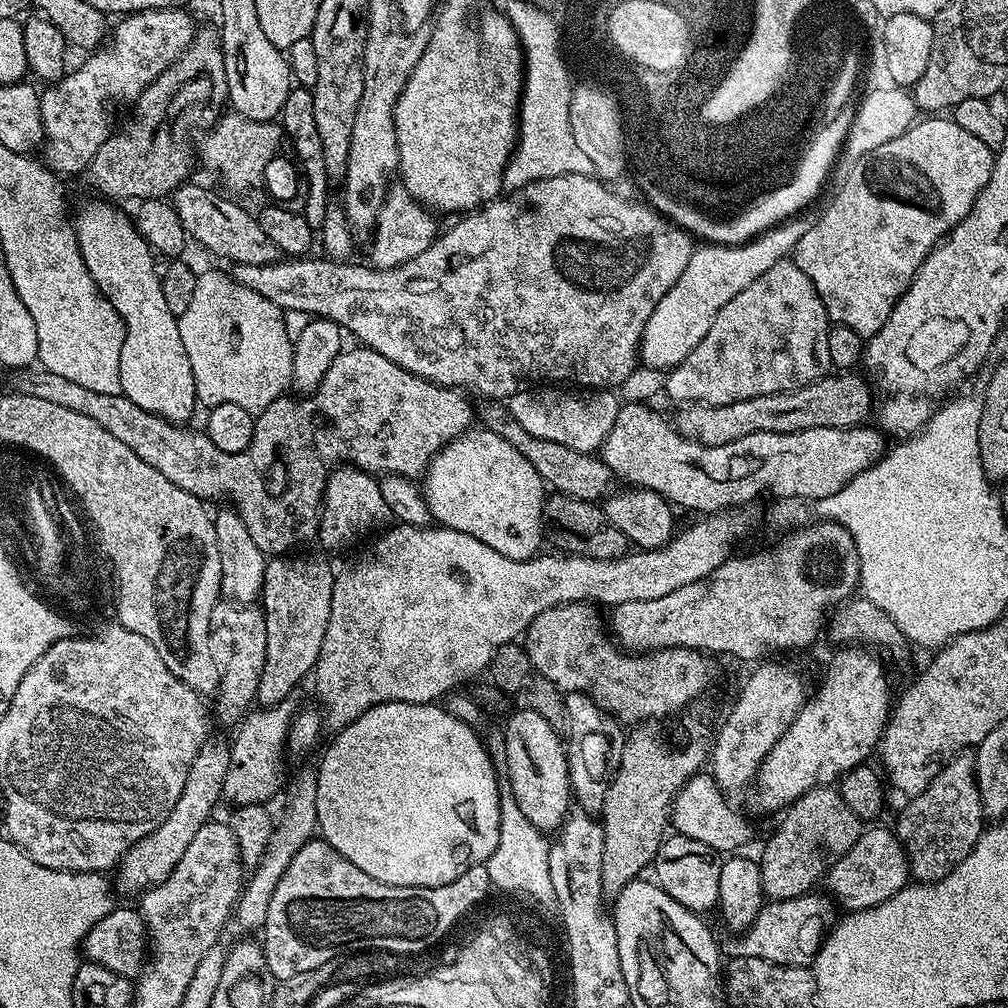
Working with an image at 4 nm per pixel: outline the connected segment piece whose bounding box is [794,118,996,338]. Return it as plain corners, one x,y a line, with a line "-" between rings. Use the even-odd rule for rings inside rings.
924,118
906,134
882,142
878,150
870,150
852,165
850,174
839,185
840,193
820,217
815,217
794,253
794,262
818,290
829,321
850,326
854,334
865,338
878,334
924,259
970,214
978,194
990,182
995,161
993,148
974,138
970,130
962,130
952,119

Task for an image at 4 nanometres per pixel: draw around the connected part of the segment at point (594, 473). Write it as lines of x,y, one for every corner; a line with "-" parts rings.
488,402
485,404
488,405
481,412
479,409
478,412
479,423
494,434
506,438
506,442
510,442
510,446
514,446
514,450
518,450
518,454
522,454
522,458
526,458
526,462
530,462
534,470
538,470
538,474
549,489
555,490
562,496
593,502
603,501
609,495
614,477
610,466
606,466
606,462
601,460
599,455
570,450
570,446
562,446
560,442
546,442
544,438
534,438
534,434
522,430
514,414
510,414
507,403

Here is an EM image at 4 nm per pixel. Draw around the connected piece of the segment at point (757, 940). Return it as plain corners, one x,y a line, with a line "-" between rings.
809,894
765,903
752,925
735,937
735,955
762,958
766,962
782,966
809,967
819,954
825,936
838,919
838,905
831,895
816,895

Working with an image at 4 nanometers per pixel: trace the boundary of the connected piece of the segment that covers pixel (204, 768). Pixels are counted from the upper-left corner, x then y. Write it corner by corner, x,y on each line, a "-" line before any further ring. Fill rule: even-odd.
209,738
198,750
190,770
186,774
186,786
174,802
174,810
166,814
166,822
158,826
146,838
138,838
130,850
120,859
119,864
114,869
114,888
117,893
125,892
126,895
135,897
143,894
148,889
161,884
174,870
174,866
186,854
190,842
194,839
194,834
202,830
202,826
213,819
212,807
224,795
224,783
226,782
227,767
230,766
231,743
227,739
215,740

